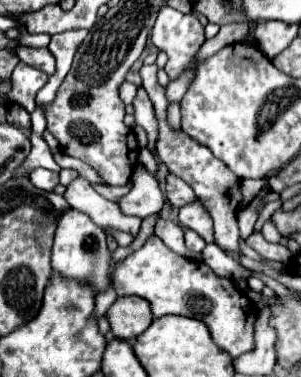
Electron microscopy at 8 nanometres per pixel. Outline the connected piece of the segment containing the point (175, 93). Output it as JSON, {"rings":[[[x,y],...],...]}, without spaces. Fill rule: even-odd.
{"rings":[[[190,68],[190,70],[186,70],[178,80],[174,80],[174,82],[170,82],[170,84],[166,86],[166,98],[168,98],[170,104],[182,100],[184,92],[186,92],[190,80],[192,80],[192,76],[194,76],[194,74],[192,74],[192,68]]]}

